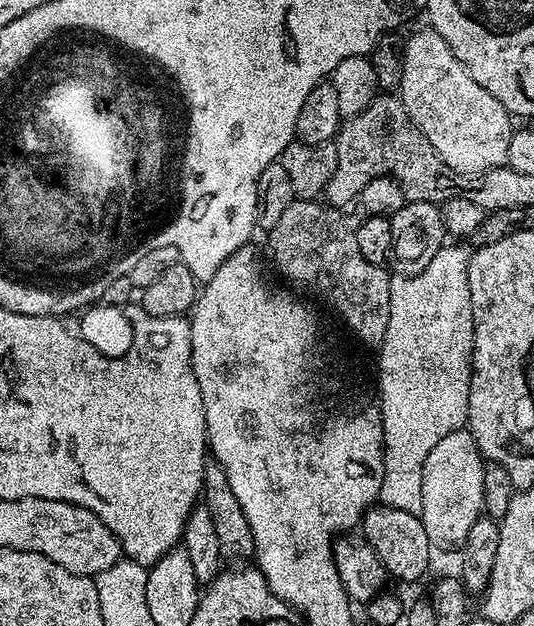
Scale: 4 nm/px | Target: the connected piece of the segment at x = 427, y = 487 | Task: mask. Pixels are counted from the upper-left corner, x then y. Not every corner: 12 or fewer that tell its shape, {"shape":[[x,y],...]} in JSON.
{"shape":[[471,431],[422,466],[418,513],[433,549],[459,549],[484,512]]}

